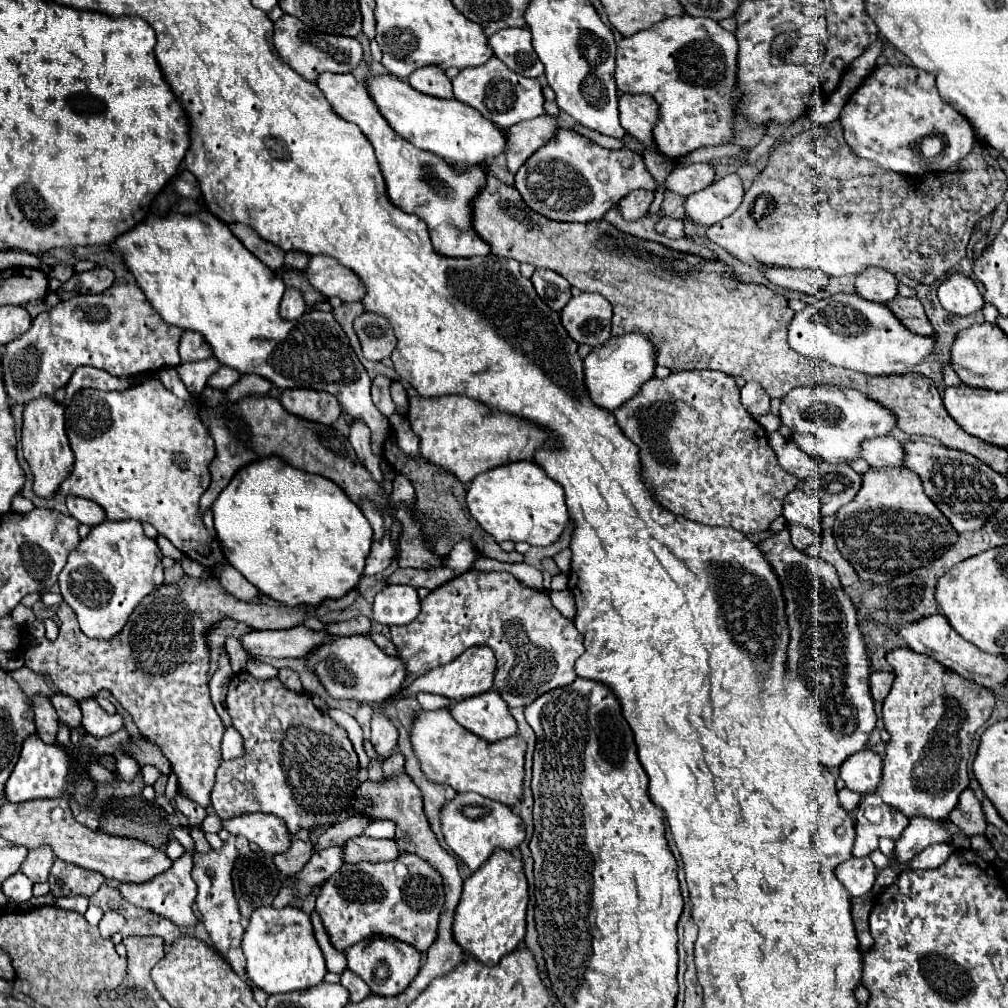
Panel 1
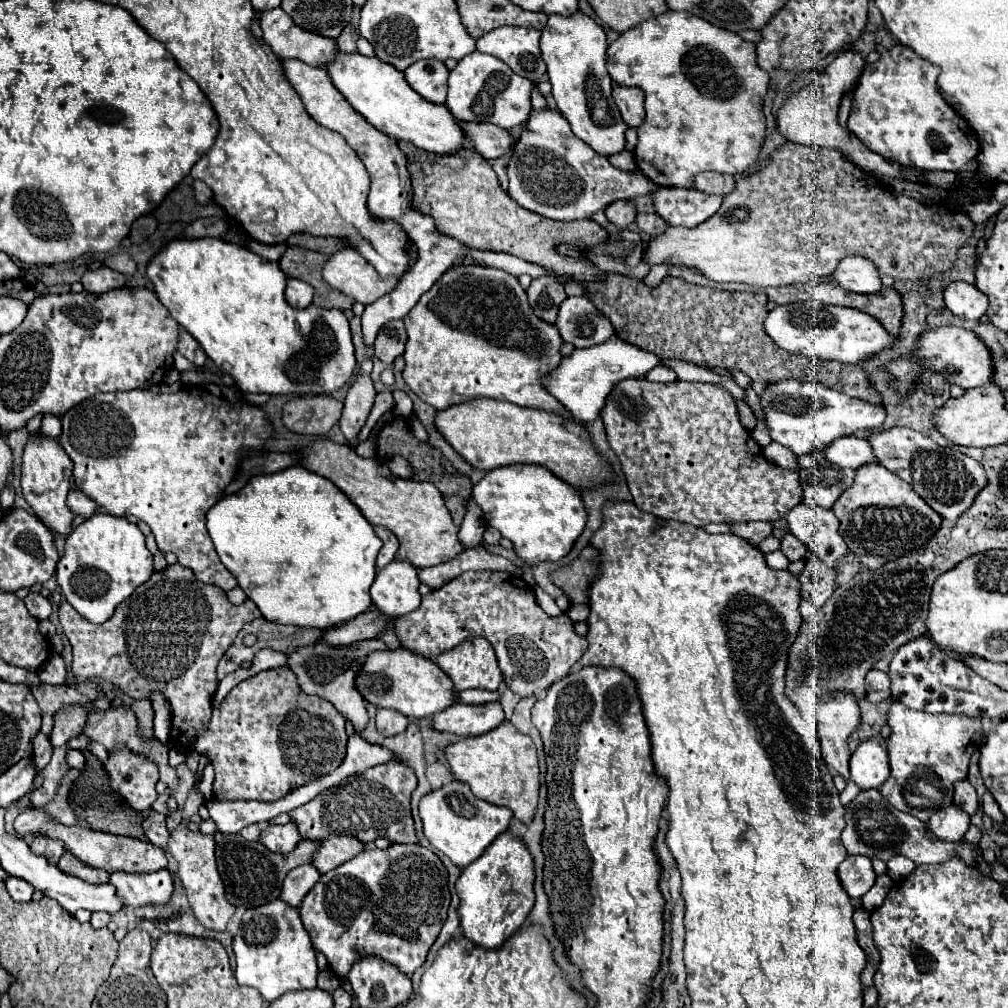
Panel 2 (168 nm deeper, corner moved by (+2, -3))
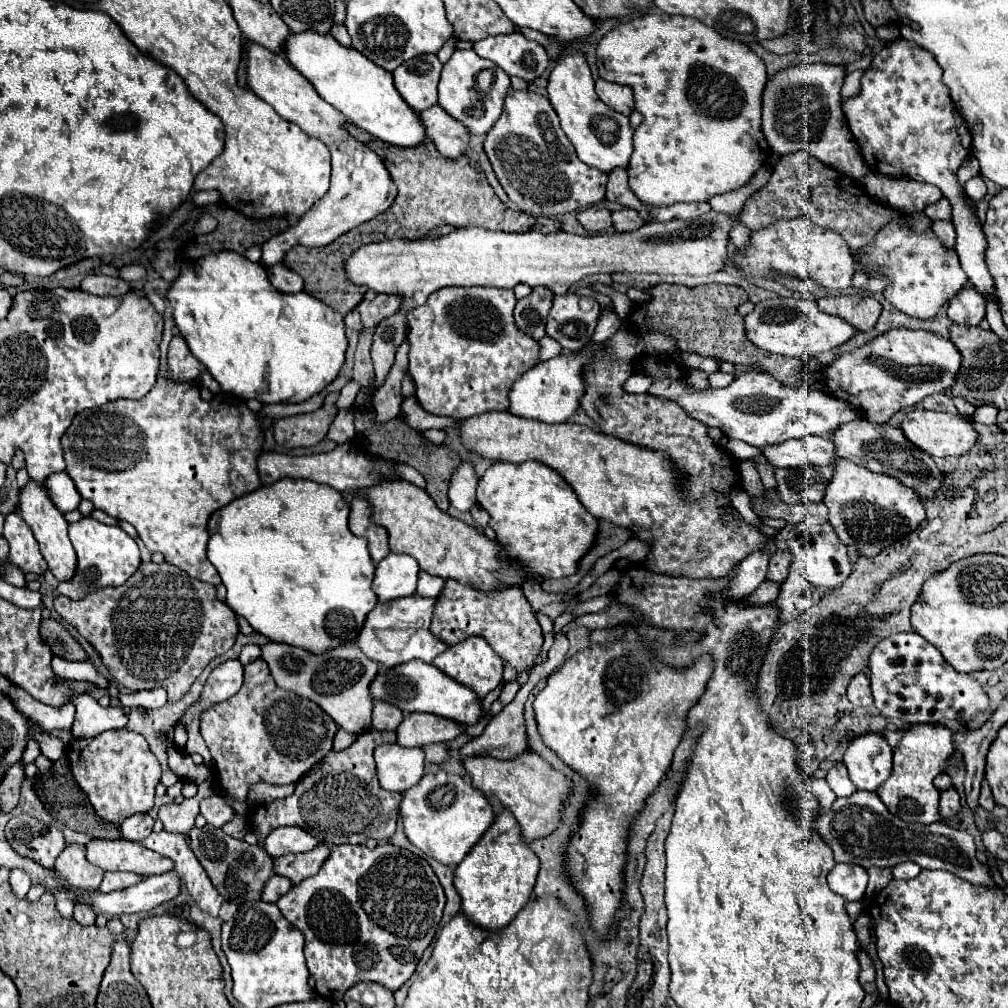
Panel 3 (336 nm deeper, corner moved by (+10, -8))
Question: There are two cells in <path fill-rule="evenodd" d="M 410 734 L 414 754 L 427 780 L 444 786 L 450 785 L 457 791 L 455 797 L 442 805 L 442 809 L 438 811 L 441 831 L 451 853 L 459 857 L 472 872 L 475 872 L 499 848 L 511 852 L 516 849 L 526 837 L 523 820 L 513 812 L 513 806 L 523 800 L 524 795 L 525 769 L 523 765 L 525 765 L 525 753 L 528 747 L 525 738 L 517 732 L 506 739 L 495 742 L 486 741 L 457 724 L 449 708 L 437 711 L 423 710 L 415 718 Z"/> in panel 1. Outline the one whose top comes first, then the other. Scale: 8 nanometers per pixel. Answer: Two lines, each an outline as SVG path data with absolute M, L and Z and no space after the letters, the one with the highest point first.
M449 708L419 714L410 733L414 754L421 770L432 783L450 785L457 792L474 792L512 808L523 800L527 741L519 732L506 739L489 742L467 731L451 715Z
M457 792L451 801L442 805L438 820L451 853L459 857L472 872L480 869L499 848L512 852L526 837L523 820L512 808L474 792Z

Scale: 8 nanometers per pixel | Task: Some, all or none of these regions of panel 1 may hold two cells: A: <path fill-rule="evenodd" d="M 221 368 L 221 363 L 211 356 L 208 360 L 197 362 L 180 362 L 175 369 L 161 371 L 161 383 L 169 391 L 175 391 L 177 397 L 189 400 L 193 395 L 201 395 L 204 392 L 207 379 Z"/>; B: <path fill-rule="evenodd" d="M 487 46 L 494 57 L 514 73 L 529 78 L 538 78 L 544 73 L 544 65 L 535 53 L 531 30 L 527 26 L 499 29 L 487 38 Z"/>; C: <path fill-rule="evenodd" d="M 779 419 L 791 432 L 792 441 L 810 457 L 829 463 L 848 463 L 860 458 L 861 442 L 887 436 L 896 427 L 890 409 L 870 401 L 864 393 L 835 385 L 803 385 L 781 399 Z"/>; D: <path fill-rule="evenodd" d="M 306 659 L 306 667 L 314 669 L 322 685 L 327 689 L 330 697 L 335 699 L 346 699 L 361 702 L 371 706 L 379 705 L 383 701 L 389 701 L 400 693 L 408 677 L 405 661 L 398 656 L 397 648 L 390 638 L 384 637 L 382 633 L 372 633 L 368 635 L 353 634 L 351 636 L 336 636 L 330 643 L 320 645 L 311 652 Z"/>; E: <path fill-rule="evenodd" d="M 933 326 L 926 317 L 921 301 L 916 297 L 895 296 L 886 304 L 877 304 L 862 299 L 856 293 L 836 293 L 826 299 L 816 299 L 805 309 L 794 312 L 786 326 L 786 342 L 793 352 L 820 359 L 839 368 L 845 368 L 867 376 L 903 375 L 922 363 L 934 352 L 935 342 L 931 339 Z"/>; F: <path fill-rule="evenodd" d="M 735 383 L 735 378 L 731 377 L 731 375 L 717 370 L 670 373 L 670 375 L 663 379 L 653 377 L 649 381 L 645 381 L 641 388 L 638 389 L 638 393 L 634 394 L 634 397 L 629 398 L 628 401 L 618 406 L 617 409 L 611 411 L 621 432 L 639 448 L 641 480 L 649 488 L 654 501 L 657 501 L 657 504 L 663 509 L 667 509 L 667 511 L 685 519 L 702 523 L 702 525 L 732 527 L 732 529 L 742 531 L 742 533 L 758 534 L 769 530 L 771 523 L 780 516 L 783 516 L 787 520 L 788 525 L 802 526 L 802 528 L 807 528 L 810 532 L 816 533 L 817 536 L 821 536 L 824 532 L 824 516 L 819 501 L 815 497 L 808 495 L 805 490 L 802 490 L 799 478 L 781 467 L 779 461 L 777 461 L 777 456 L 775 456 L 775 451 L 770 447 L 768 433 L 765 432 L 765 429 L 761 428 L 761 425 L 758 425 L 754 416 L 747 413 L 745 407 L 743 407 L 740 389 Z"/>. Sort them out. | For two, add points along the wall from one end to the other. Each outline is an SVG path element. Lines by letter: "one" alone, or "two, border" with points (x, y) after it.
A: two, border (175, 369), (178, 378), (192, 395)
B: one
C: one
D: two, border (368, 635), (379, 648), (388, 654), (397, 656)
E: two, border (886, 304), (885, 307), (911, 332), (930, 336)
F: two, border (800, 487), (795, 488), (784, 497), (782, 515)

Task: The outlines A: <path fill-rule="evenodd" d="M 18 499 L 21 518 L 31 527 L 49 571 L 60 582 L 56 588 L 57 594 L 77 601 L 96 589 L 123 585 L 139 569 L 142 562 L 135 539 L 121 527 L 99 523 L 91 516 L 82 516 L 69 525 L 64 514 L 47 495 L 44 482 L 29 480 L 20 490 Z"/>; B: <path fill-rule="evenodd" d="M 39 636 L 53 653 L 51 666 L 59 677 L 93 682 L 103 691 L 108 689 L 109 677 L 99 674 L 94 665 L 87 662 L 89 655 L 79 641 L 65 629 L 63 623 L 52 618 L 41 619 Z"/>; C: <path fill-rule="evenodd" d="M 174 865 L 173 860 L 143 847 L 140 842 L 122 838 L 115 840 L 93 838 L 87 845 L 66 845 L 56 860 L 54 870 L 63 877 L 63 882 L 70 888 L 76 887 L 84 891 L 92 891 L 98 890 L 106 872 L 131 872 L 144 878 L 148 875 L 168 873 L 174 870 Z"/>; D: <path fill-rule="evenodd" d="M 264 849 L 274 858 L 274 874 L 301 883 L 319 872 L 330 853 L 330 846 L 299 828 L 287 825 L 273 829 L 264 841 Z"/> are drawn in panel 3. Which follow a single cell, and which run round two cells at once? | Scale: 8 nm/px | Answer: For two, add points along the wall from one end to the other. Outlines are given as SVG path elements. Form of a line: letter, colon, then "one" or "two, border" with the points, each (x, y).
A: two, border (68, 524), (67, 536), (75, 551), (75, 571), (69, 580), (60, 582)
B: two, border (53, 656), (56, 654), (67, 660), (86, 661)
C: two, border (86, 845), (86, 858), (106, 871)
D: two, border (321, 844), (319, 843), (305, 852), (287, 853), (274, 858)

